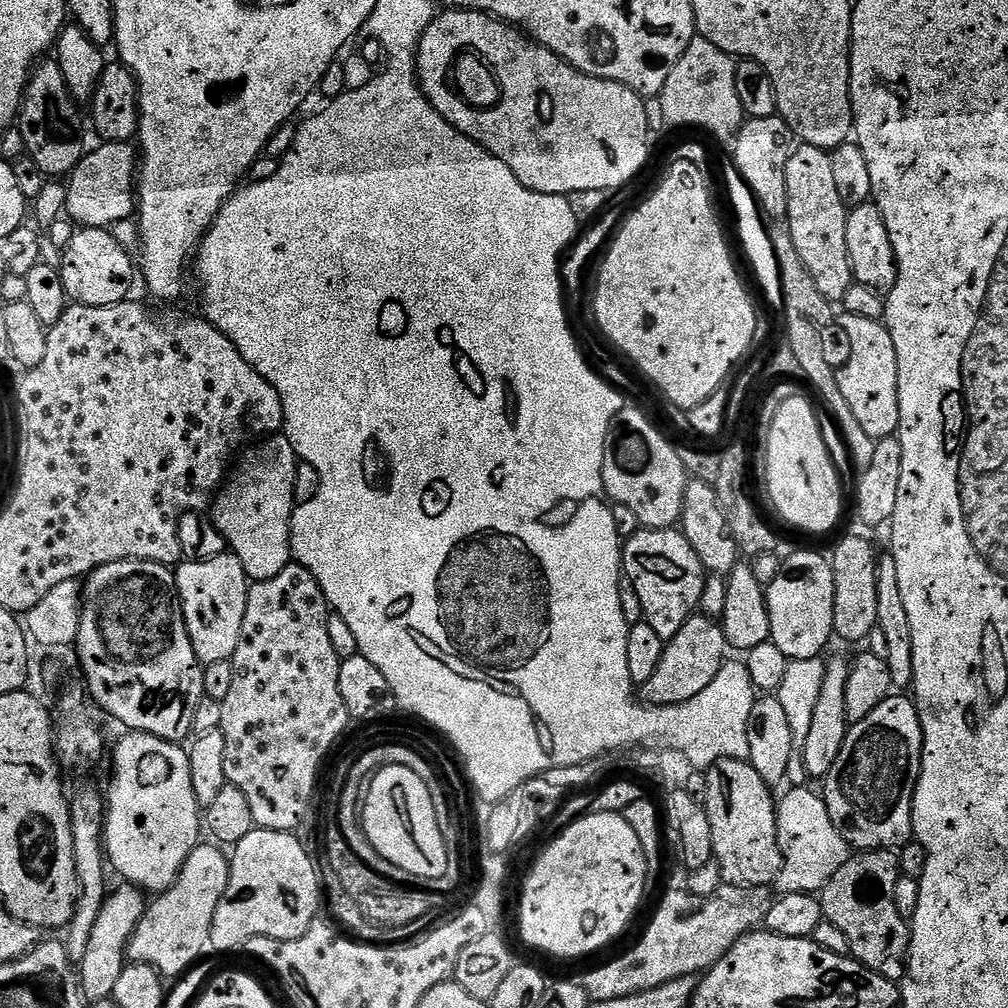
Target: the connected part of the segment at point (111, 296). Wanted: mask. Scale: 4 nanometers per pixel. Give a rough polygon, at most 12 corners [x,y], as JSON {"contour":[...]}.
{"contour":[[80,228],[58,260],[69,301],[133,295],[133,253],[109,229]]}

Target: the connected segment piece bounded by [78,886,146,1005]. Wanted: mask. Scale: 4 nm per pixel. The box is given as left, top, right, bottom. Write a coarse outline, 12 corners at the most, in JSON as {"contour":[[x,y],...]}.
{"contour":[[135,886],[105,895],[78,962],[93,1005],[111,1000],[146,896]]}

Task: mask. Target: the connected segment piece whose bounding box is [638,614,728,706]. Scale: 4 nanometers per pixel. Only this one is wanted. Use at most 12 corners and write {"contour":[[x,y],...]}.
{"contour":[[694,614],[666,641],[649,706],[685,704],[710,686],[727,652],[721,625]]}

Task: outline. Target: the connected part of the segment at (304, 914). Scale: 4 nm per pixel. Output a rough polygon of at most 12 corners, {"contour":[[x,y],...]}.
{"contour":[[292,832],[230,852],[211,947],[302,938],[322,876]]}

